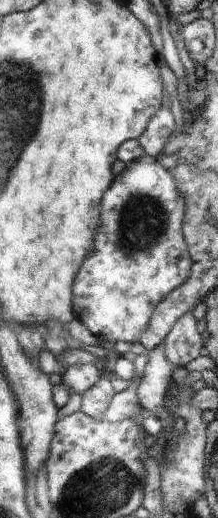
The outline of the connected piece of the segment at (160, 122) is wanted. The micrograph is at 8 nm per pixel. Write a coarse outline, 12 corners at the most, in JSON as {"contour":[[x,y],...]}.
{"contour":[[170,107],[152,116],[146,131],[137,137],[145,154],[162,153],[177,129]]}

